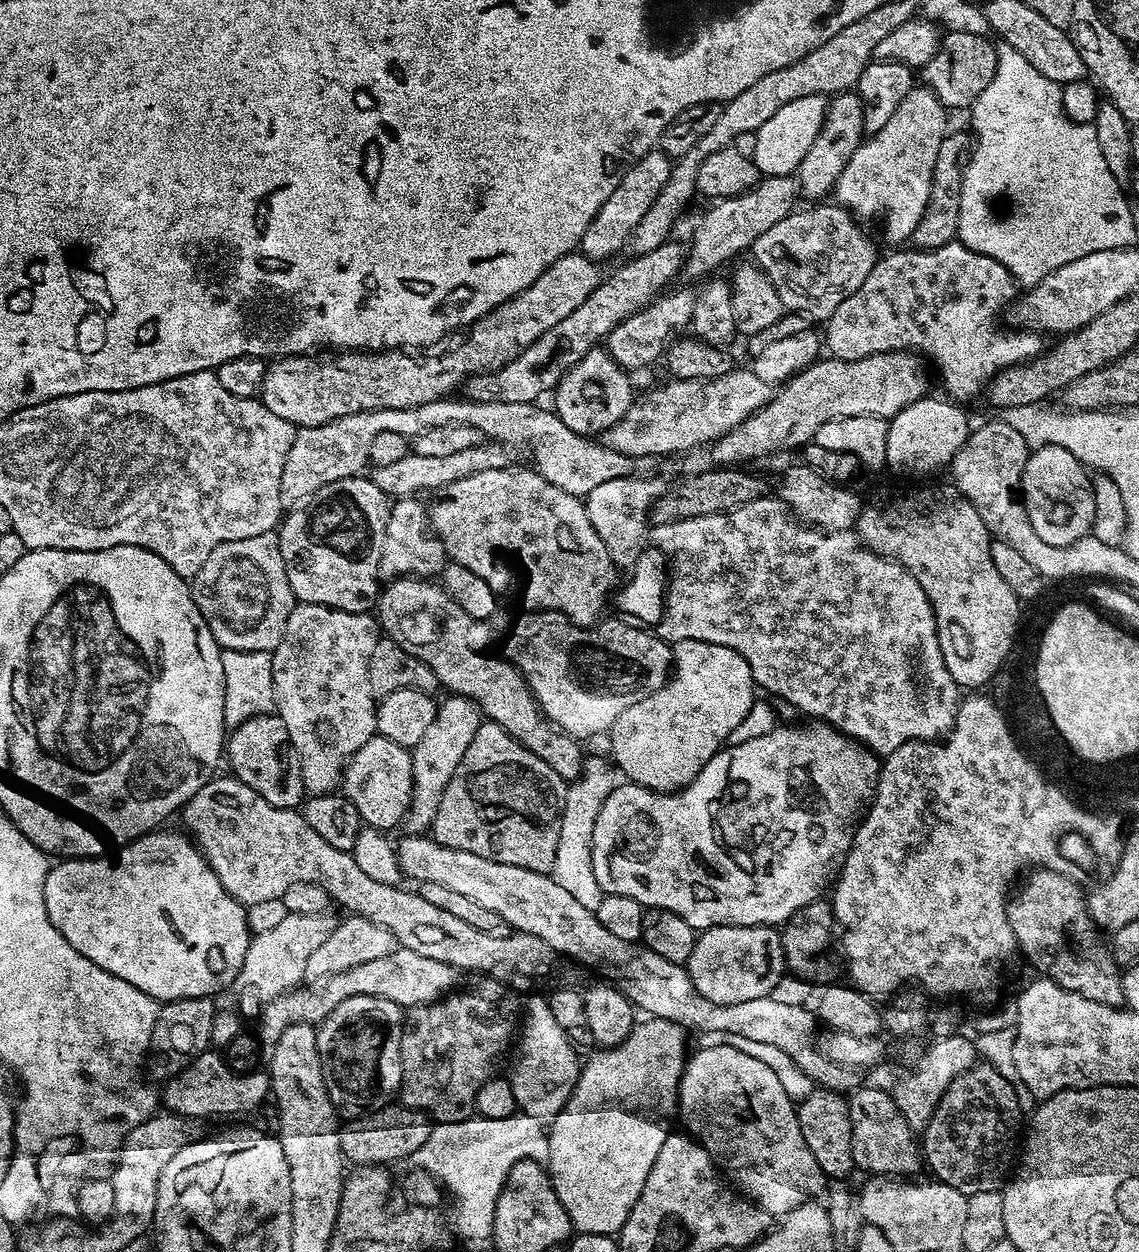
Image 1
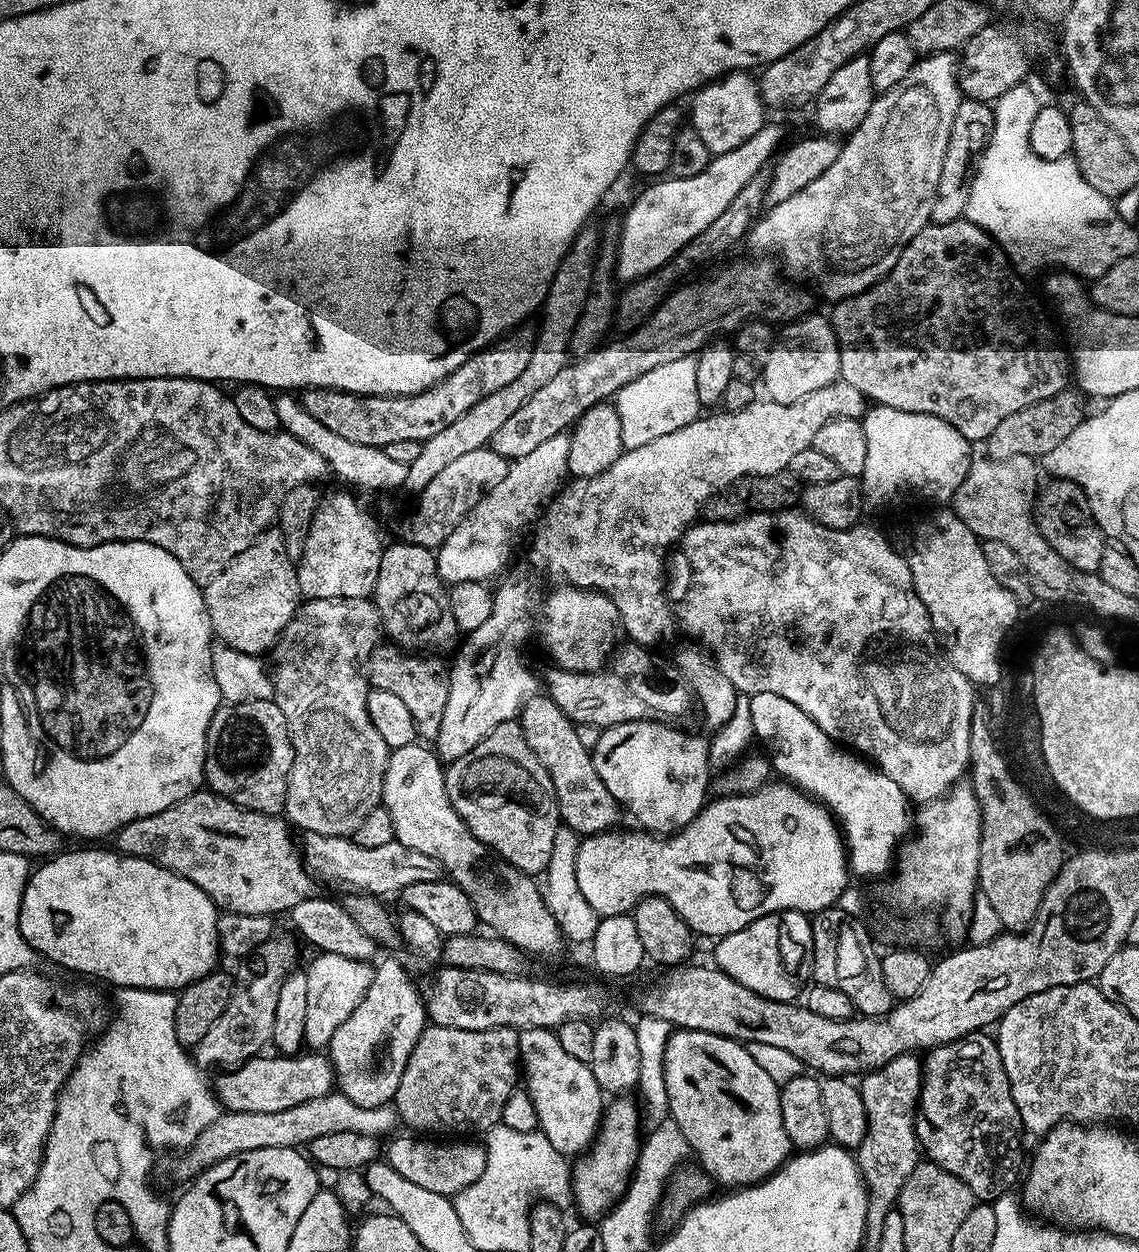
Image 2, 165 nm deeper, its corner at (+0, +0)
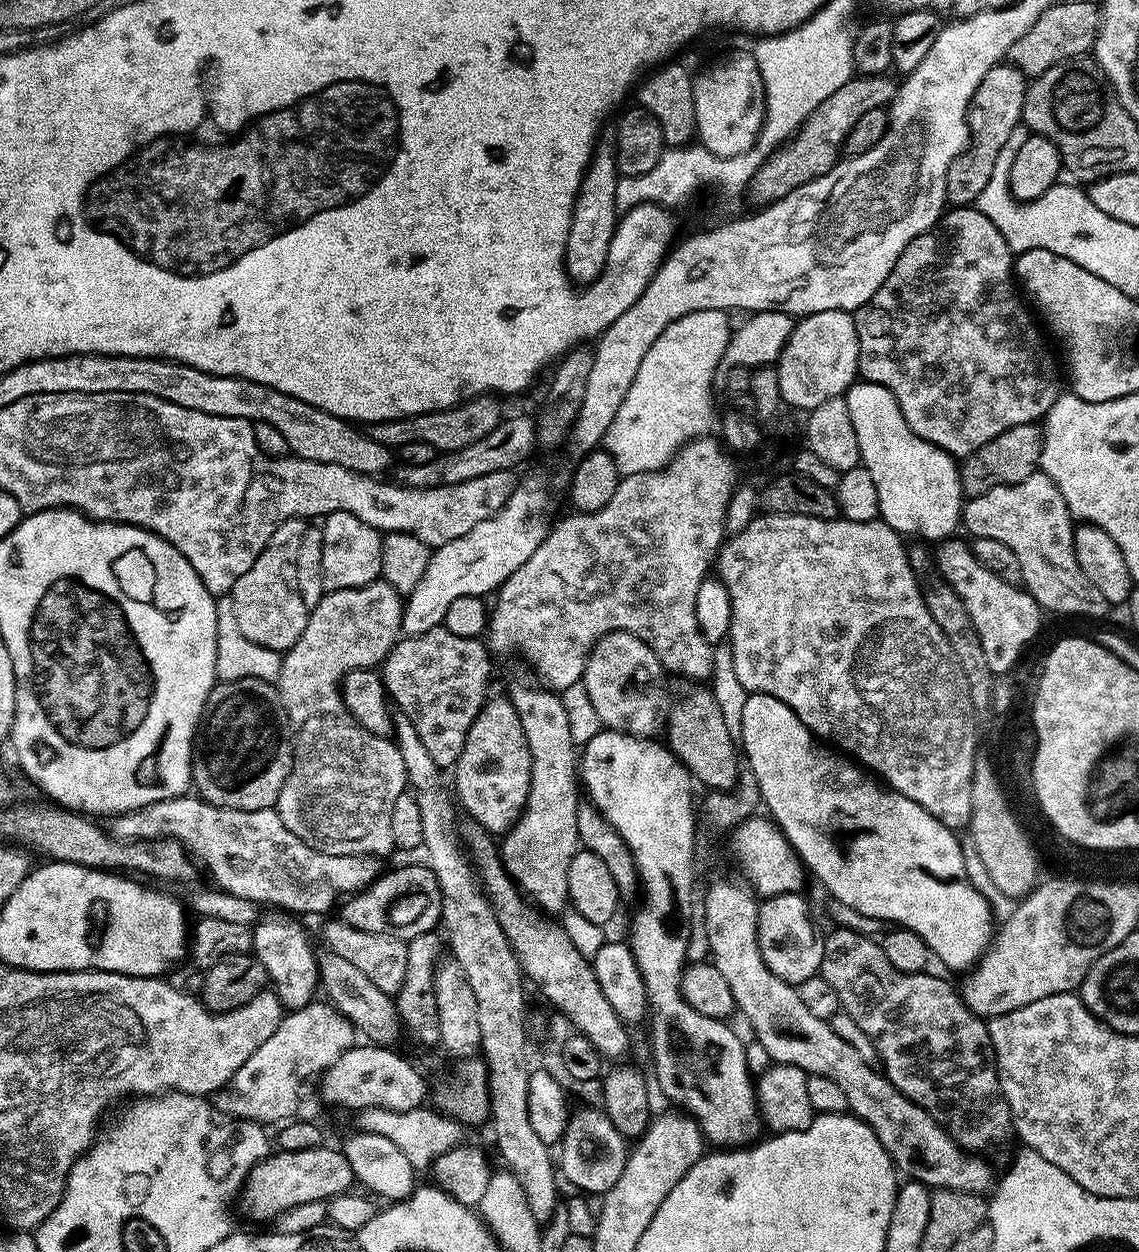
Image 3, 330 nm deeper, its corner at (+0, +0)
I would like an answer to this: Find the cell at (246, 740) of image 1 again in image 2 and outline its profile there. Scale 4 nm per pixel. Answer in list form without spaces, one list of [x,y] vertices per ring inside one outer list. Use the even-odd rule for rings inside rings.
[[[275,699],[221,703],[210,718],[204,747],[204,784],[240,808],[280,816],[292,765],[292,744]]]

